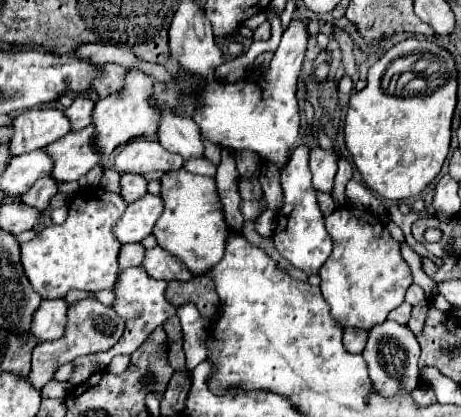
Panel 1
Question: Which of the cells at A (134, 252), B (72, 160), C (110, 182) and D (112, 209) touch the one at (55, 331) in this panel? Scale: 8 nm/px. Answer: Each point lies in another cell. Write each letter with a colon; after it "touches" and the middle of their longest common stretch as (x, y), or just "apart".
A: apart
B: apart
C: apart
D: touches (53, 298)

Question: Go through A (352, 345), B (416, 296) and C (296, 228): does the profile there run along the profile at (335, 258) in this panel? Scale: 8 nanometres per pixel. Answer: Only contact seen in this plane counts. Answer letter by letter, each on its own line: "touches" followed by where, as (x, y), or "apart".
A: touches (357, 329)
B: touches (405, 291)
C: touches (331, 243)

